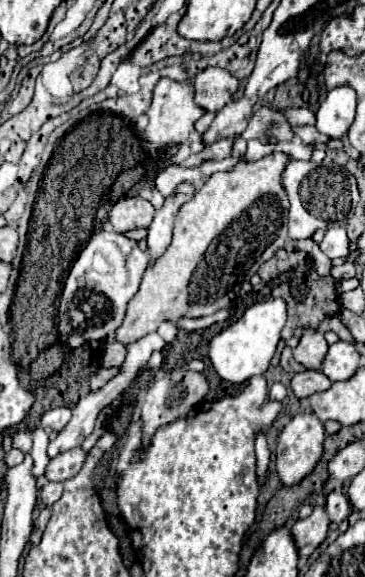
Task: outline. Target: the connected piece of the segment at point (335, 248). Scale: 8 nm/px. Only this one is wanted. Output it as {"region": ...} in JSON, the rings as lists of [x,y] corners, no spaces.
{"region":[[[329,228],[325,232],[325,238],[323,242],[319,244],[319,248],[329,256],[329,258],[341,258],[341,256],[347,256],[349,252],[349,238],[347,238],[347,232],[345,228]]]}

